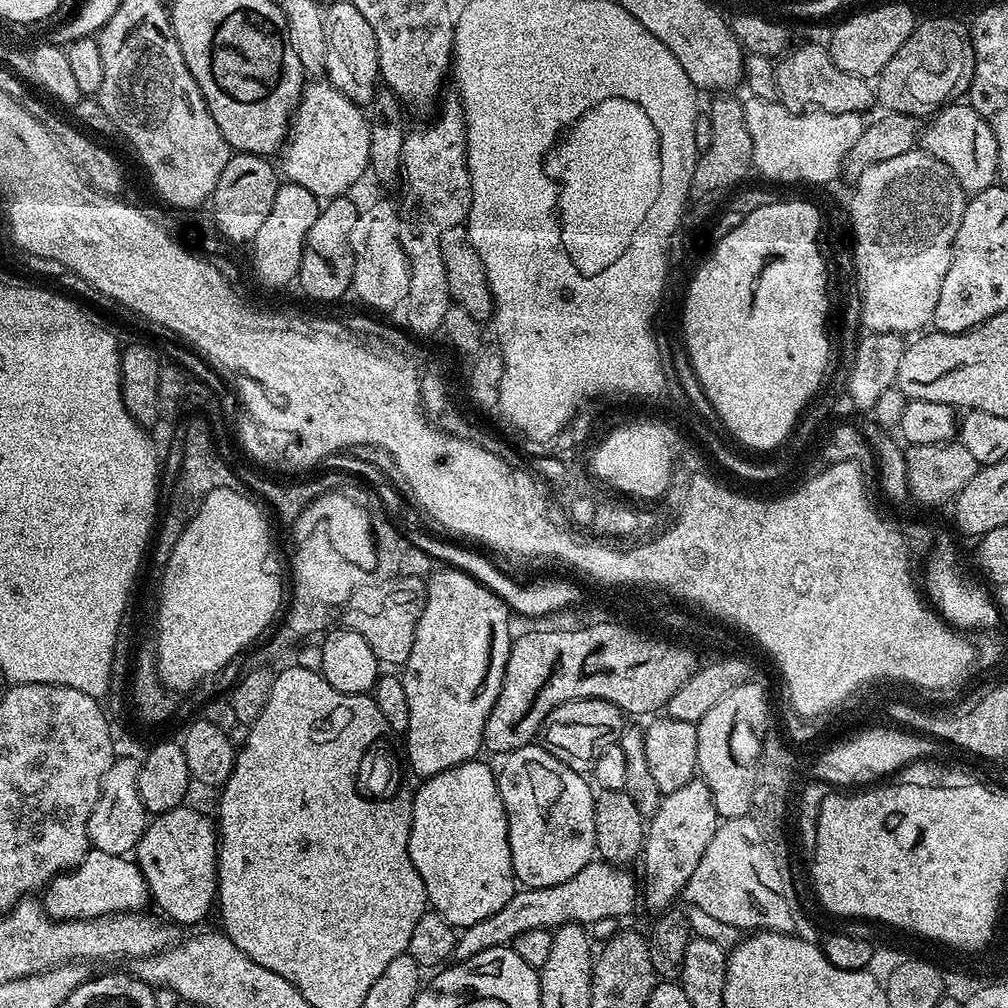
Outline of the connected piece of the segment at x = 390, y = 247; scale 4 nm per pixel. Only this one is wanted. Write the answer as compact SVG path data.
M381 198L374 206L357 215L350 230L350 246L354 254L351 291L364 304L384 312L405 303L410 290L410 266L400 241L400 214L397 205Z

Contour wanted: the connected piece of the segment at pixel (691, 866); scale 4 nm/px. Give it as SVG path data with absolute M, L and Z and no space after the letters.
M693 778L686 782L686 786L667 793L661 799L656 812L647 821L642 849L644 880L648 883L642 888L642 904L653 908L653 913L663 913L677 903L686 882L690 882L690 874L698 870L698 862L702 862L710 838L714 838L717 823L712 791L702 779Z

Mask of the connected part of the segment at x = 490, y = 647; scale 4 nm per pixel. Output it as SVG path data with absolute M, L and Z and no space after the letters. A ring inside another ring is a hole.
M444 566L440 569L442 569L441 572L439 570L433 571L427 577L428 593L426 594L426 602L422 610L422 618L418 618L418 626L414 634L414 646L410 650L410 658L402 666L402 679L406 686L406 702L410 702L410 726L406 733L406 739L408 739L408 748L406 744L406 764L411 771L413 768L420 775L420 778L442 774L442 770L450 770L454 766L465 764L467 760L477 759L481 755L486 718L490 714L494 702L500 697L502 682L504 681L504 671L508 665L514 639L514 631L512 632L511 626L508 625L510 609L503 600L497 597L485 585L480 584L472 576L461 572L457 568Z

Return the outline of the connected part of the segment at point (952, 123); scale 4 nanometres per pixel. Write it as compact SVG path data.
M948 102L922 128L922 148L938 158L958 178L965 193L975 194L993 187L998 180L998 142L994 130L974 109L971 103Z

